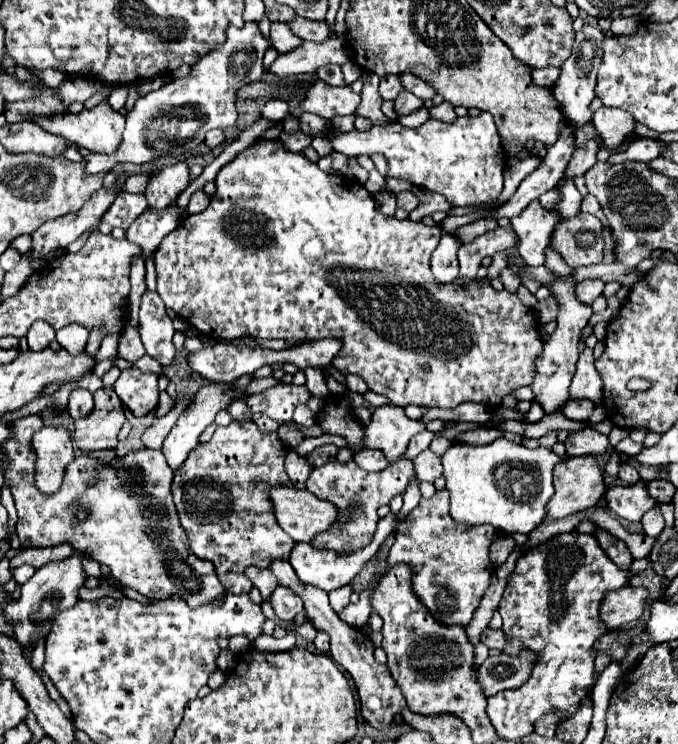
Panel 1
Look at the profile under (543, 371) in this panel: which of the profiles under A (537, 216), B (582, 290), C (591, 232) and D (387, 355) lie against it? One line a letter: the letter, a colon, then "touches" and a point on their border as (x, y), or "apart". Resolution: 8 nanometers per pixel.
A: touches (545, 254)
B: touches (578, 299)
C: touches (560, 256)
D: touches (535, 364)

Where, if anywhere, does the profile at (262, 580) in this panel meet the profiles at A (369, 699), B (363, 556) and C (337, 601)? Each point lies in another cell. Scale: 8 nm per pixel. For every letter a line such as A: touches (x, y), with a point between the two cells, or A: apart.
A: touches (273, 575)
B: apart
C: apart

